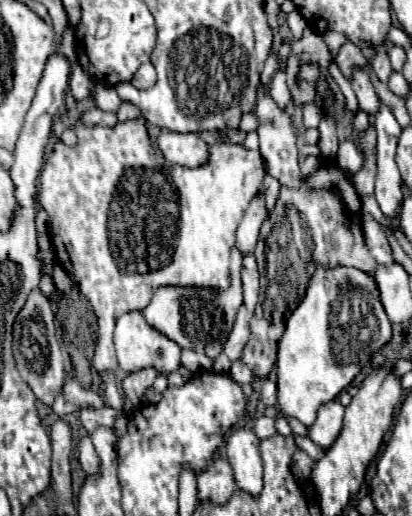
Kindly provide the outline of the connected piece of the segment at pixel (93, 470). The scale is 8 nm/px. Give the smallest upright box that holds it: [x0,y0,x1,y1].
[80,438,100,476]

